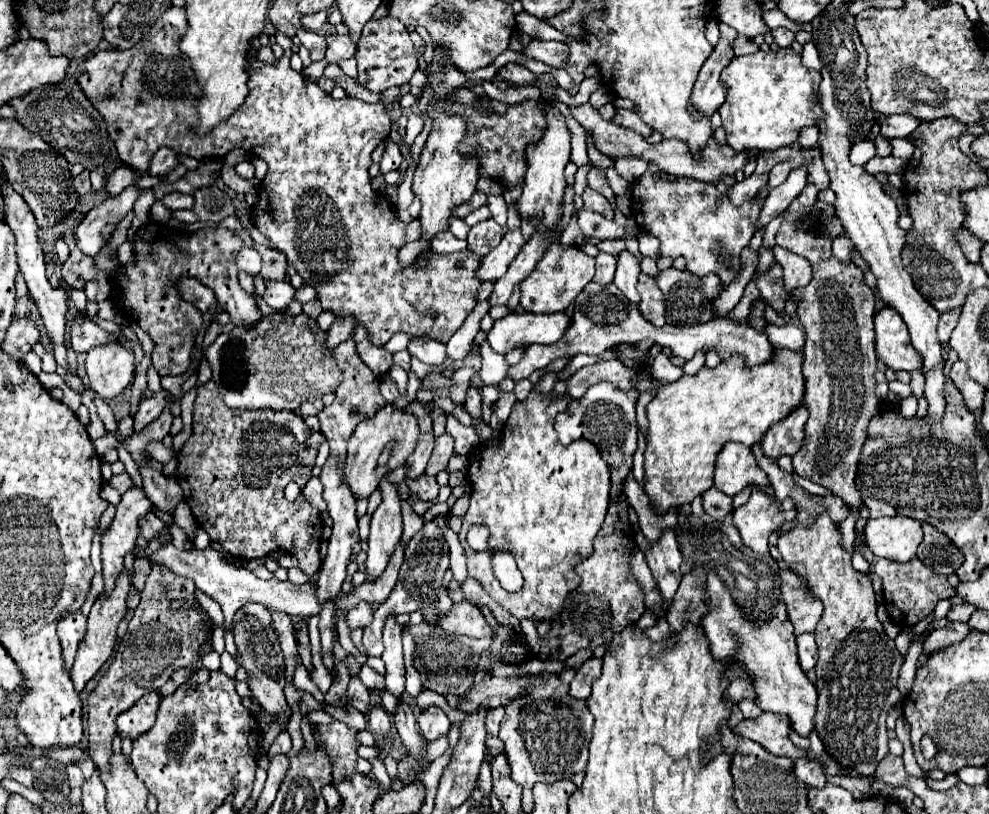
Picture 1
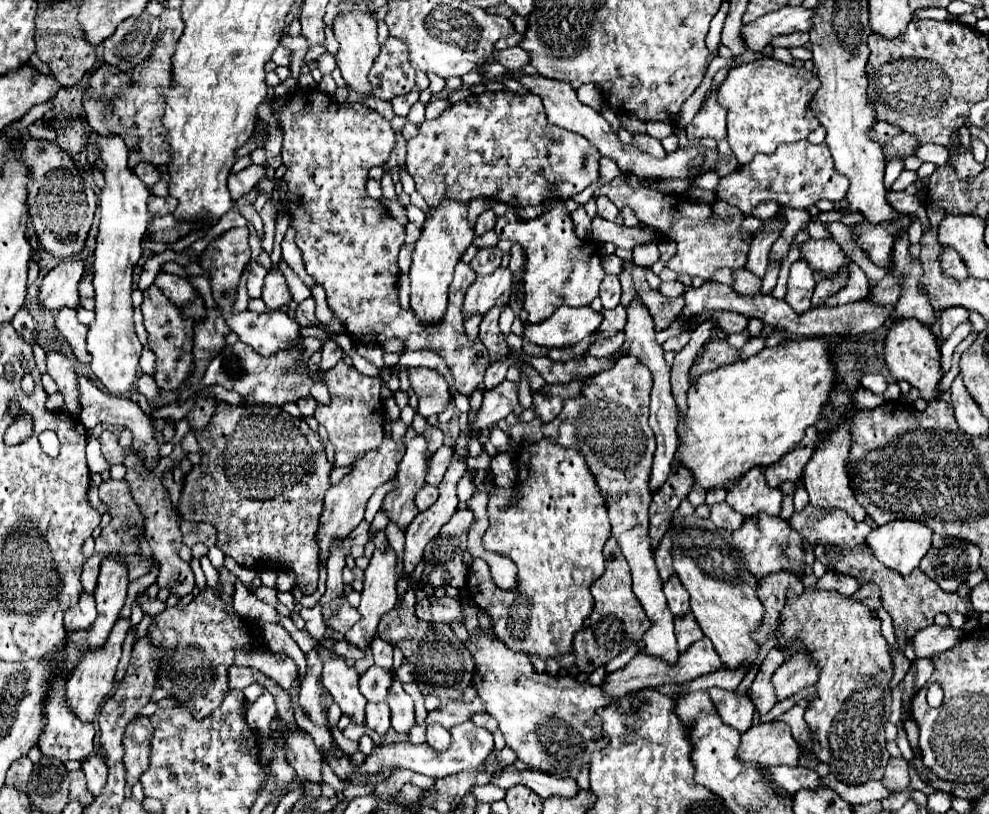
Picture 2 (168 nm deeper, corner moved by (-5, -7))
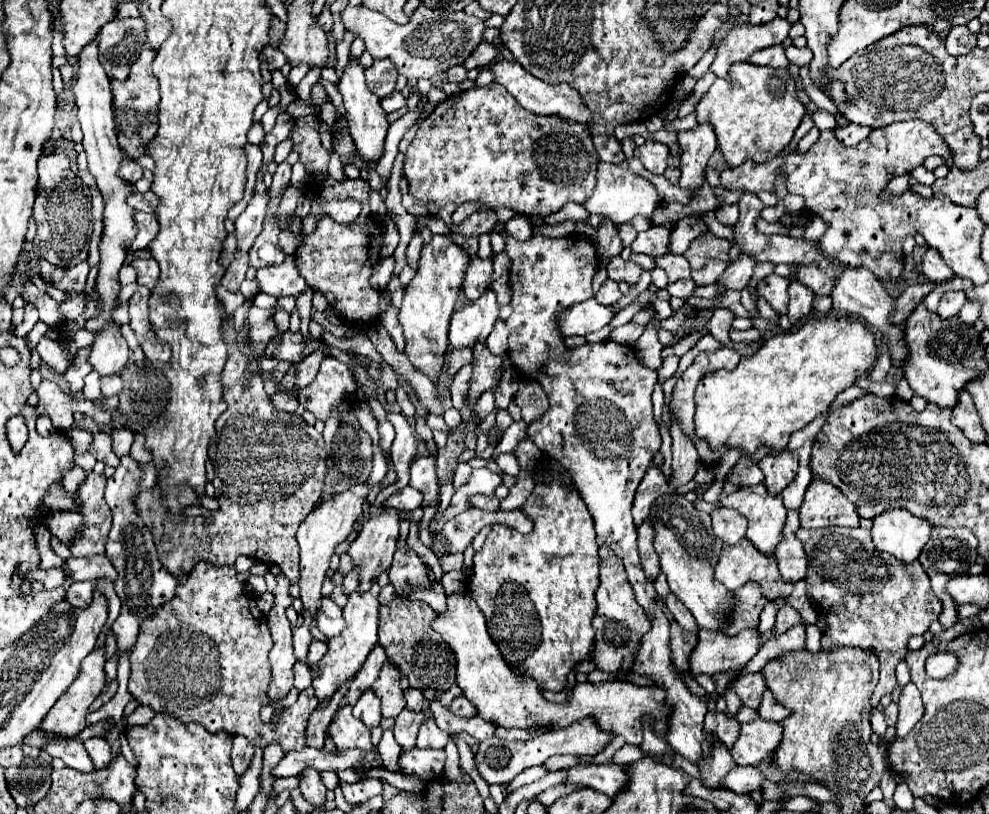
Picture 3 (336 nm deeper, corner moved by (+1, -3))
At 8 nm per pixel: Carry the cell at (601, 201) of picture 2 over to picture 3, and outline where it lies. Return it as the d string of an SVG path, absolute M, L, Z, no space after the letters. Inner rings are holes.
M603 221L603 225L599 227L595 245L597 245L597 255L601 259L611 259L623 251L623 243L617 235L617 227L609 221Z

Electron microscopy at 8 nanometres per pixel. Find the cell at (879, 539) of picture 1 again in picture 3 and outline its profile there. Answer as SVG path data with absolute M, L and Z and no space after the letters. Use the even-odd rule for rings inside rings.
M889 509L873 519L871 537L877 551L887 551L899 561L911 563L929 541L931 525L905 509Z

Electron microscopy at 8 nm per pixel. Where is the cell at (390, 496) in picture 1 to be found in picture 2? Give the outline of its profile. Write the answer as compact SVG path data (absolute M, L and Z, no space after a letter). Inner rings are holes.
M387 543L385 549L375 549L369 567L365 569L365 581L363 581L363 591L361 591L361 603L359 603L359 613L361 613L361 621L345 635L347 641L351 645L357 645L359 649L365 649L365 645L369 643L369 639L377 633L377 623L379 619L391 611L391 607L395 607L397 603L397 555L393 551L393 547Z

